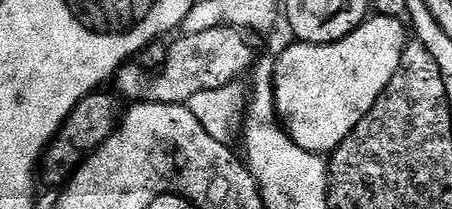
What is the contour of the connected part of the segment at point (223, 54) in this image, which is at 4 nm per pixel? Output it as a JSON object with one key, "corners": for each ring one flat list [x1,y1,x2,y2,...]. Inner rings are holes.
{"corners":[[216,28,203,30,203,34,186,32,178,35,178,40,169,44,166,64,157,71,142,68,137,62,122,66,115,77,116,95,122,101,139,104,188,105,195,94,236,84,249,67,254,67,253,48,245,41,245,36,246,33,239,28]]}

